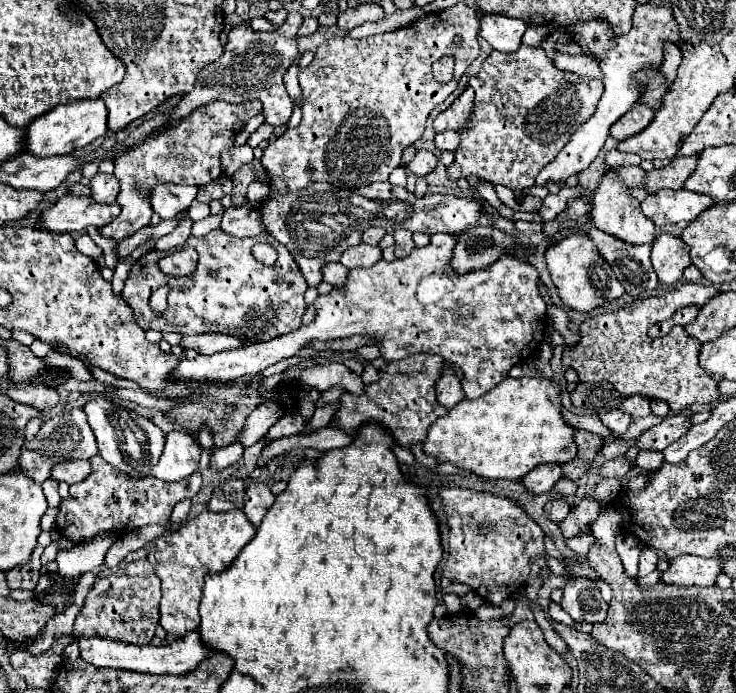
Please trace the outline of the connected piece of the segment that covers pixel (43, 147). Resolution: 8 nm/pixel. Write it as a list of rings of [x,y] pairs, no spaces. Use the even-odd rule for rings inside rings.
[[[101,98],[97,100],[79,100],[71,104],[59,104],[51,112],[39,116],[27,126],[27,152],[33,156],[55,156],[55,154],[71,154],[73,150],[81,150],[107,132],[107,106]]]

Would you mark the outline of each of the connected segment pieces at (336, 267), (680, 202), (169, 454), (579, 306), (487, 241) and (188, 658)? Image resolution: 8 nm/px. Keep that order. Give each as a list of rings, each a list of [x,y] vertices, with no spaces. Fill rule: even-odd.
[[[327,264],[327,268],[323,268],[323,280],[333,284],[335,288],[343,286],[347,278],[347,268],[343,268],[343,264]]]
[[[659,190],[641,202],[641,210],[655,226],[665,226],[693,222],[705,208],[713,204],[715,202],[703,194],[687,190]]]
[[[173,430],[173,432],[167,434],[165,450],[163,450],[163,456],[161,456],[159,464],[157,464],[157,476],[153,476],[153,478],[161,478],[161,480],[167,480],[167,482],[183,480],[183,478],[191,476],[193,472],[197,472],[199,458],[201,458],[201,446],[199,446],[197,438],[193,434],[189,434],[189,432],[185,432],[185,430]]]
[[[583,232],[551,244],[545,250],[545,258],[561,302],[575,312],[591,312],[605,302],[621,298],[625,292],[621,282],[615,278],[615,272],[611,272],[611,266],[601,256],[595,256],[595,246],[591,246],[591,240],[587,240]]]
[[[475,226],[457,236],[451,268],[459,274],[467,274],[491,266],[503,254],[511,254],[517,260],[527,262],[531,250],[535,250],[535,246],[521,244],[515,236],[509,236],[495,226]]]
[[[187,632],[183,638],[165,644],[165,646],[135,646],[135,644],[123,644],[123,642],[115,642],[115,640],[107,640],[107,638],[79,638],[79,650],[81,650],[81,658],[97,668],[117,668],[117,670],[131,670],[131,672],[143,672],[143,674],[187,674],[193,672],[201,660],[205,660],[207,656],[211,656],[211,650],[201,646],[199,640],[199,632]]]

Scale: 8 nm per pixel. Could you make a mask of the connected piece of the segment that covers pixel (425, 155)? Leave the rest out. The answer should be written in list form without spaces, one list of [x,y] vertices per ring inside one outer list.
[[[417,150],[417,156],[413,158],[413,162],[409,164],[409,170],[415,176],[427,176],[429,172],[433,172],[437,166],[437,156],[429,150]]]

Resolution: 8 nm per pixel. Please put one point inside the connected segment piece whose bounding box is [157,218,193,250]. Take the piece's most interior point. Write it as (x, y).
(178, 237)

